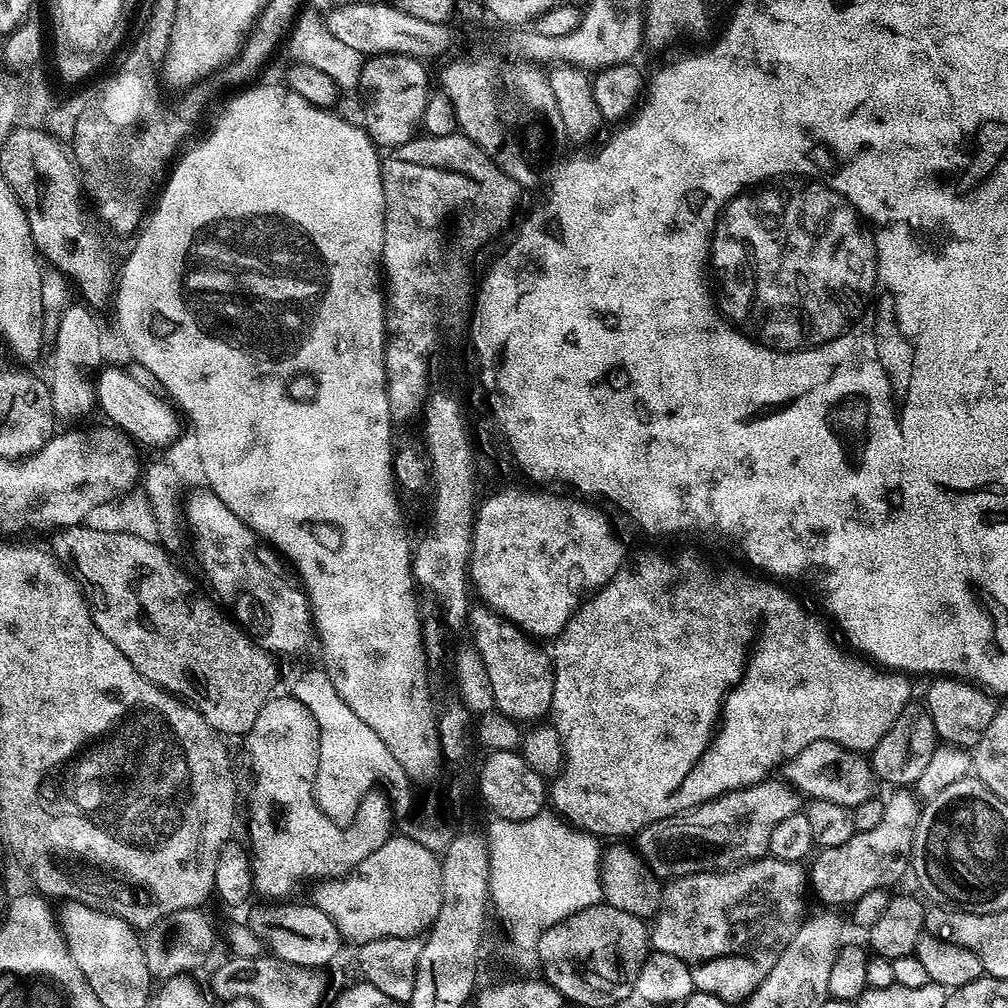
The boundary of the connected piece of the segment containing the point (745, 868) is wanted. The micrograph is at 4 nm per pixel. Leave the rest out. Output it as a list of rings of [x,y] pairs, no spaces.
[[[767,855],[763,860],[751,860],[739,868],[729,868],[719,872],[695,872],[680,876],[663,885],[663,896],[659,912],[650,928],[650,944],[655,951],[676,955],[678,958],[697,964],[699,959],[738,958],[739,961],[760,964],[760,953],[765,949],[775,960],[790,946],[794,934],[805,919],[804,888],[806,892],[806,872],[799,863],[775,860]]]

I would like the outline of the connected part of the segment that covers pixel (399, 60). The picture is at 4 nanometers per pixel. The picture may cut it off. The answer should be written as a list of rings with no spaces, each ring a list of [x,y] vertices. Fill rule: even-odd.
[[[370,56],[363,61],[358,87],[364,95],[362,127],[377,149],[397,148],[417,135],[430,95],[428,72],[420,64],[414,56]]]

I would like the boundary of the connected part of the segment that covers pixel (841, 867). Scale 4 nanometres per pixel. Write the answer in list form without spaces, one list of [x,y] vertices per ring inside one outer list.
[[[900,786],[886,796],[884,800],[885,814],[882,816],[882,822],[874,827],[874,830],[865,832],[856,831],[850,838],[850,842],[842,842],[842,846],[825,848],[811,861],[812,872],[810,868],[810,888],[816,891],[816,896],[821,900],[821,905],[836,906],[832,904],[845,904],[851,906],[855,904],[862,894],[870,894],[870,890],[891,889],[891,884],[896,884],[905,875],[910,872],[910,857],[912,854],[912,839],[916,833],[916,824],[920,821],[921,801],[907,787]]]

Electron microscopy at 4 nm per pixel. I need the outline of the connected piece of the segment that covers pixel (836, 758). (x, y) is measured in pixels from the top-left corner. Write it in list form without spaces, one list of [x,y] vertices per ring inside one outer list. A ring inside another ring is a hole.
[[[829,740],[810,742],[798,754],[787,757],[782,765],[783,779],[797,792],[814,800],[838,802],[855,810],[860,803],[874,796],[874,773],[871,763],[861,753],[852,752]]]

